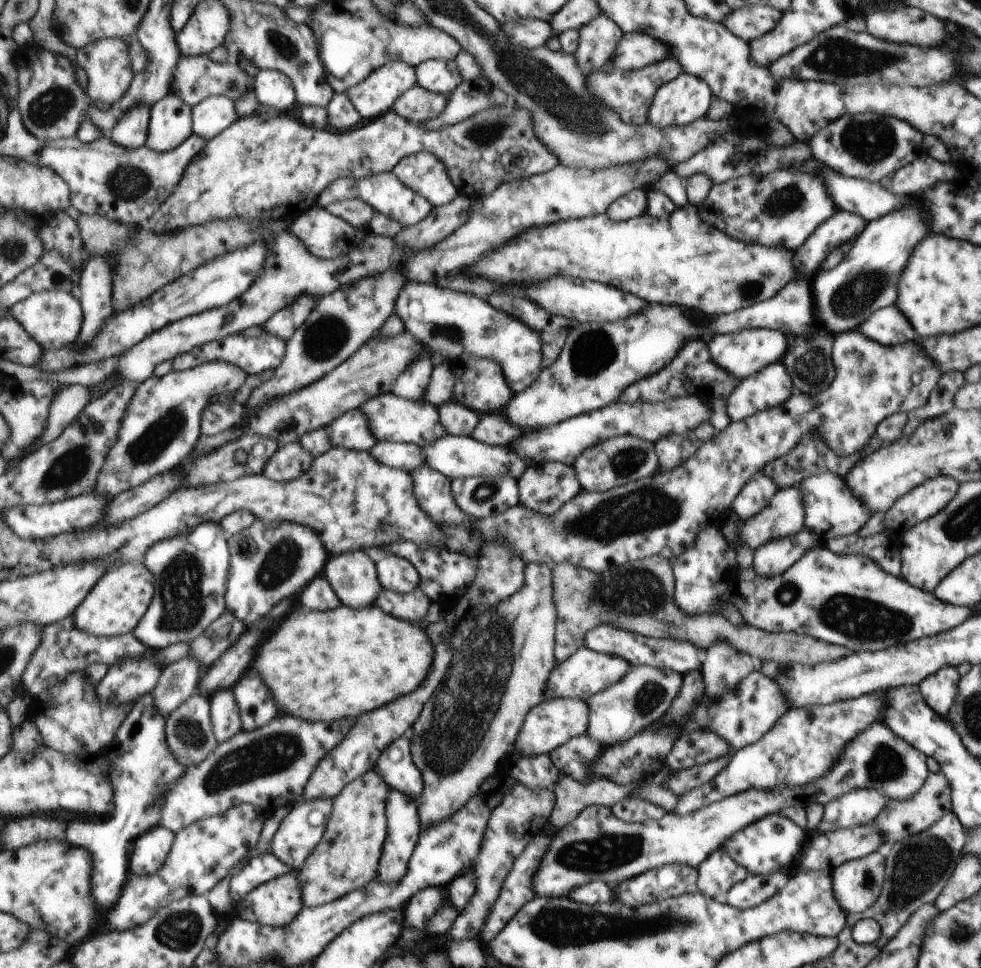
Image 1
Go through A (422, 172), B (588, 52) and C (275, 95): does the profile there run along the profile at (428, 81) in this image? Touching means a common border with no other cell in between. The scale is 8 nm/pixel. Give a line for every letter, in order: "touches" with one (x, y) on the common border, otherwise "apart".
A: apart
B: apart
C: apart

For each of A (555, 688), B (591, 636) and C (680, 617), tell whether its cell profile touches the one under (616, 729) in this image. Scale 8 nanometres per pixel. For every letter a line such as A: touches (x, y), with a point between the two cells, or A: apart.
A: touches (608, 685)
B: touches (657, 667)
C: apart

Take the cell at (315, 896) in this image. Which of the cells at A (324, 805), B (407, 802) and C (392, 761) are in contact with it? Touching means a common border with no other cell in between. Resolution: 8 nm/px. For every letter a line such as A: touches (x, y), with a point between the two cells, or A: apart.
A: touches (322, 835)
B: touches (387, 832)
C: touches (382, 777)

